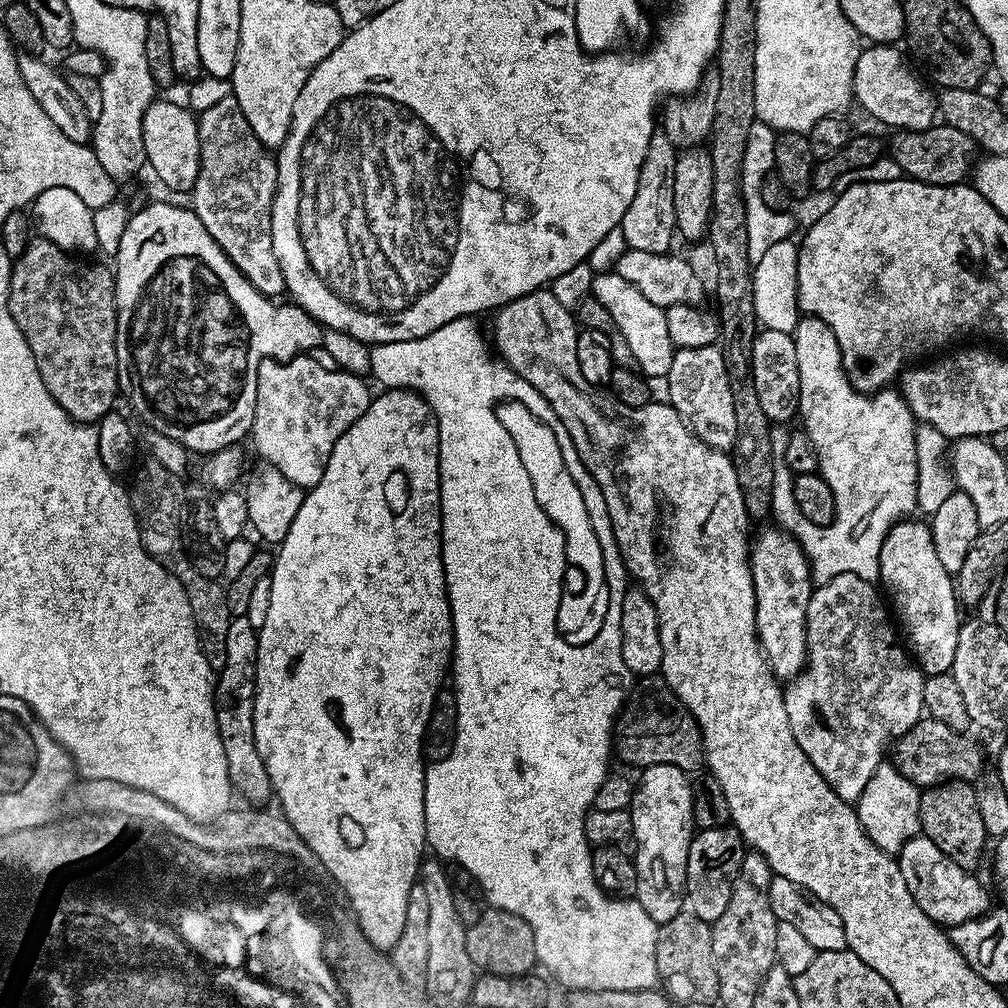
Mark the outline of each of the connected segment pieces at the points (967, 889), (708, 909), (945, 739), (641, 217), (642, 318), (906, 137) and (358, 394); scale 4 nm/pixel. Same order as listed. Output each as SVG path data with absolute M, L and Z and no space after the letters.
M917 834L910 838L898 853L898 863L910 894L914 894L914 902L918 902L922 910L926 910L926 914L935 924L961 924L989 911L988 892L984 889L983 882L969 869L946 858L946 854L942 854L942 850L938 850L938 846L934 846L928 836Z
M731 826L722 828L702 828L693 835L690 842L690 854L686 858L686 897L687 911L698 914L702 922L715 924L730 902L734 890L734 878L742 866L746 845L739 830Z
M921 718L903 736L895 741L896 753L891 753L891 763L917 788L923 790L946 780L975 781L975 776L984 768L984 756L980 748L971 740L971 735L950 730L942 722L931 718Z
M654 134L650 146L644 155L642 170L638 174L638 190L634 190L634 202L622 218L618 229L624 235L625 245L634 250L667 253L676 232L676 215L674 214L674 166L678 149L671 144L667 136Z
M600 270L595 273L590 296L606 306L607 313L614 318L615 325L626 338L631 353L637 358L639 371L648 378L667 377L674 349L666 327L664 309L654 306L654 302L650 302L650 298L646 298L646 294L642 294L642 290L634 286L634 282L626 282L626 278L622 278L614 270Z
M940 122L921 132L897 131L892 140L890 155L898 162L905 177L921 180L923 184L958 184L969 179L974 168L972 155L978 152L978 146L962 130L951 128Z
M301 354L291 360L265 358L258 366L254 422L250 433L250 440L256 443L256 456L270 466L277 467L282 475L303 490L311 490L320 481L326 470L326 462L330 462L334 442L338 442L338 438L342 438L342 434L346 434L346 430L350 430L350 426L354 426L354 422L366 414L374 399L374 392L368 389L367 379L327 363L319 364L310 357Z

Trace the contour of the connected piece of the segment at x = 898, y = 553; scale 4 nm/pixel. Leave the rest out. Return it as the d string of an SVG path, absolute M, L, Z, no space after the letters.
M905 518L886 534L880 551L879 583L892 591L892 600L896 603L895 615L904 619L904 632L912 643L910 652L915 663L925 676L933 676L952 671L962 608L958 603L953 573L938 562L931 527L916 519Z

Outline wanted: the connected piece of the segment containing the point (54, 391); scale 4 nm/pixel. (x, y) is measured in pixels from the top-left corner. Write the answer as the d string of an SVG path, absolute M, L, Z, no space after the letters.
M36 238L26 246L25 252L14 260L12 265L12 277L10 278L10 290L6 294L6 306L12 315L12 322L18 326L22 339L28 344L28 349L34 354L34 362L38 366L38 374L42 374L42 382L46 382L46 390L66 410L69 417L77 424L95 425L105 416L113 411L116 400L116 391L122 384L122 378L118 374L118 358L116 357L116 282L111 267L103 268L100 264L87 264L87 259L77 258L75 255L63 252L54 242L43 238Z

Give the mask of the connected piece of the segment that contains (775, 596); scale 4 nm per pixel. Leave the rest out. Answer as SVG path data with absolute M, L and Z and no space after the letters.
M771 526L765 532L760 532L750 544L750 563L752 565L752 581L754 582L754 594L756 595L756 631L765 653L770 654L771 659L777 665L805 663L808 654L806 642L806 610L814 591L812 571L808 568L808 560L800 544L787 531L779 527Z

